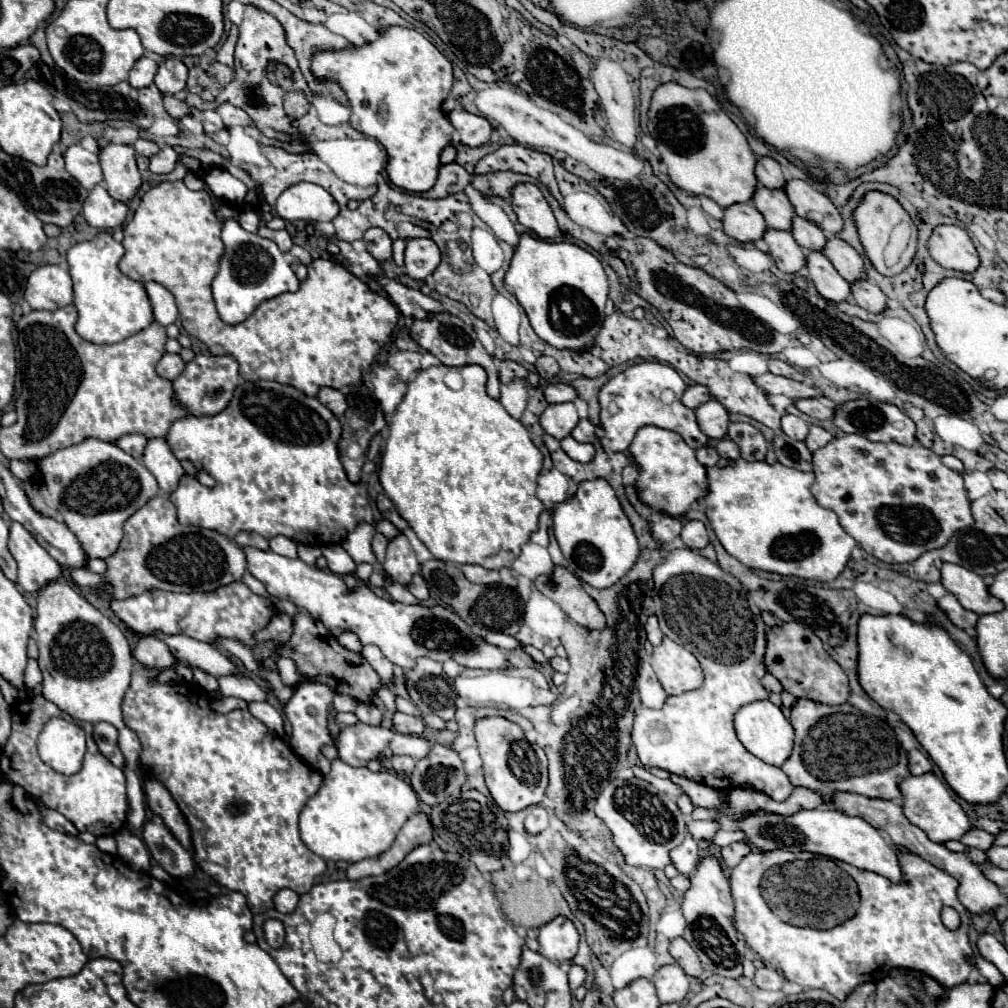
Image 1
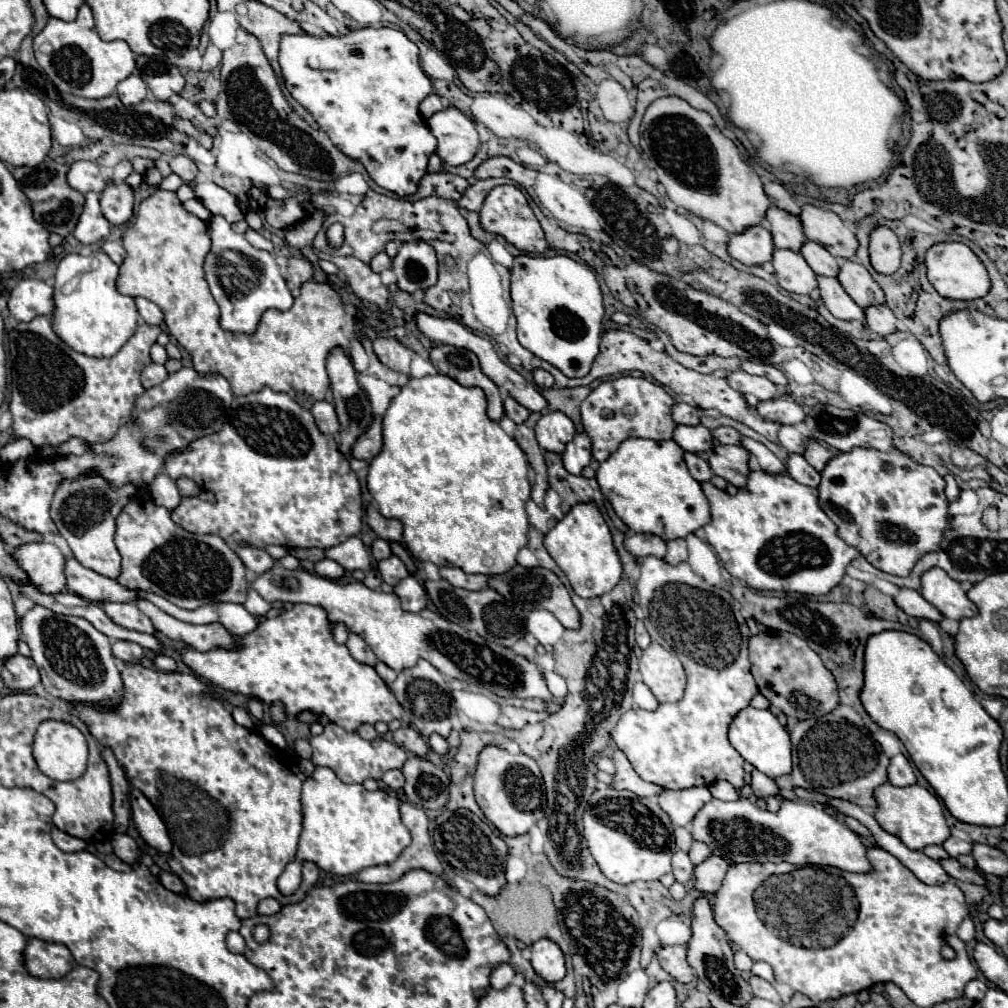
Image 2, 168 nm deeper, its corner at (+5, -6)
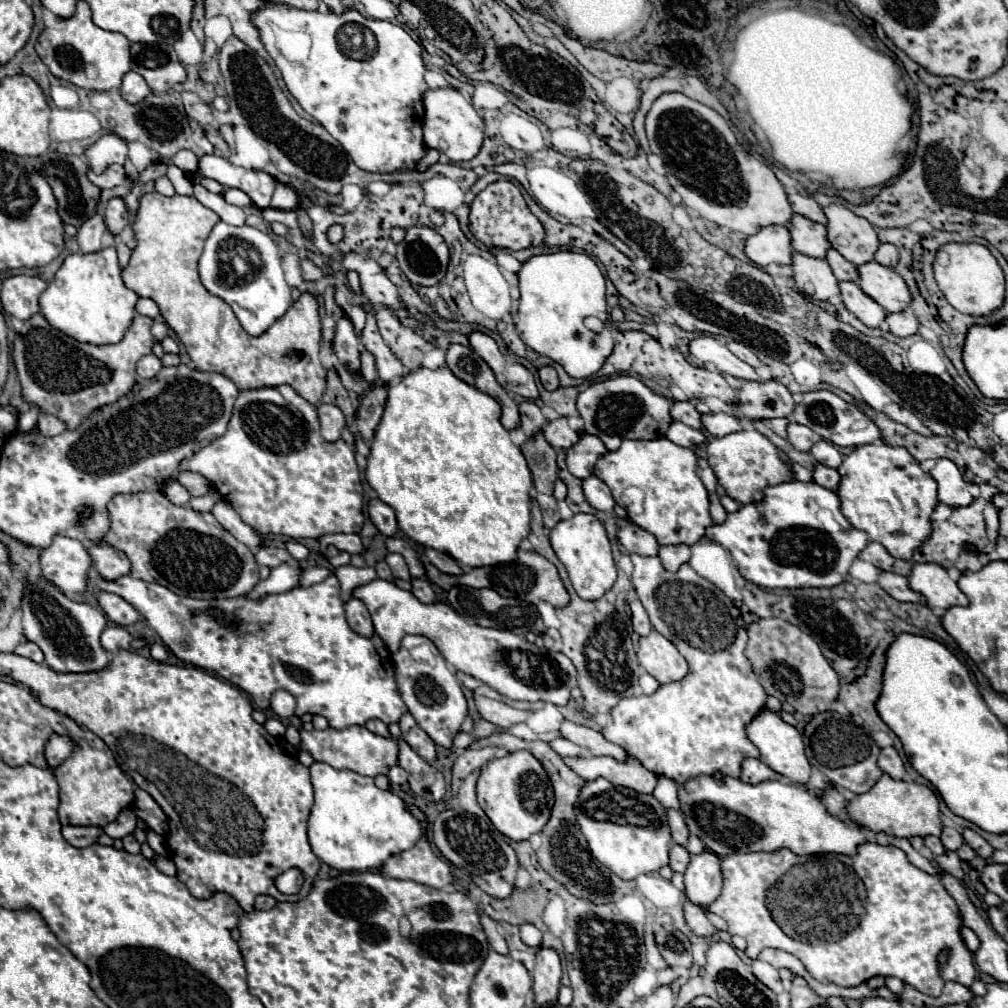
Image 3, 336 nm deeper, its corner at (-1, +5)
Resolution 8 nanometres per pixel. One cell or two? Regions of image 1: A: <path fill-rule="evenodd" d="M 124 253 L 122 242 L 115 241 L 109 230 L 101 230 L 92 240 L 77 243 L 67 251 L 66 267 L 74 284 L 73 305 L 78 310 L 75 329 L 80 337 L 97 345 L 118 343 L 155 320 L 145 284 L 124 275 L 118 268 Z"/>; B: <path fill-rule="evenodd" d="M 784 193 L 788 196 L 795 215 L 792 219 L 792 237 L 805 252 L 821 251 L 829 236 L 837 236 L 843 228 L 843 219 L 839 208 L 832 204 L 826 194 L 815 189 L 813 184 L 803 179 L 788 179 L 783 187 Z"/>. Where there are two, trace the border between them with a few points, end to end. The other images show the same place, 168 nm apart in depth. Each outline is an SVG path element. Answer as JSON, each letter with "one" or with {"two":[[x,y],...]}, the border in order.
{"A":"one","B":{"two":[[795,215],[797,214],[812,220],[828,236]]}}

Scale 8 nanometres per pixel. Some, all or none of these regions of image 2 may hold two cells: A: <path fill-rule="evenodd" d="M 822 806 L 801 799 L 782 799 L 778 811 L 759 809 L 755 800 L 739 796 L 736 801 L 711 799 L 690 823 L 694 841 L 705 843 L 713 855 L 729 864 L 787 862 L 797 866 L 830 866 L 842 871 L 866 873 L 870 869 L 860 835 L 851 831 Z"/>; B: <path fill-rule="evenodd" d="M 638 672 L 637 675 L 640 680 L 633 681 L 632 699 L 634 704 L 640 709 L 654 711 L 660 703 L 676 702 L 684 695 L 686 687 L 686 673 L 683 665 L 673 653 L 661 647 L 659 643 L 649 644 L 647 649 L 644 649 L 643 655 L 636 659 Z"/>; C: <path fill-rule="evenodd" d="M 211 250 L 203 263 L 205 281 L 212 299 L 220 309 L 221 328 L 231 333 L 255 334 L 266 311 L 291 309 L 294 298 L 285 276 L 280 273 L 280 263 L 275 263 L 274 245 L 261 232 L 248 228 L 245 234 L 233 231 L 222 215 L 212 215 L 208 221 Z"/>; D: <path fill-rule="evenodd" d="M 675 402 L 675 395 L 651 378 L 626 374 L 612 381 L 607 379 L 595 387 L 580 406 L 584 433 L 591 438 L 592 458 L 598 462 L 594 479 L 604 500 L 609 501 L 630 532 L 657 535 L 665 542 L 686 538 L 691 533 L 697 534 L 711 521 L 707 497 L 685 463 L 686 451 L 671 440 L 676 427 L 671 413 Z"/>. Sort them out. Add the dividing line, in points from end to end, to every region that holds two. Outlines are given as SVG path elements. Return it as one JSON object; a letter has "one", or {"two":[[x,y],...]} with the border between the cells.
{"A":"one","B":{"two":[[639,680],[650,691],[660,702]]},"C":{"two":[[244,234],[255,247],[273,253]]},"D":{"two":[[670,440],[639,437],[626,438],[607,458],[598,463]]}}

